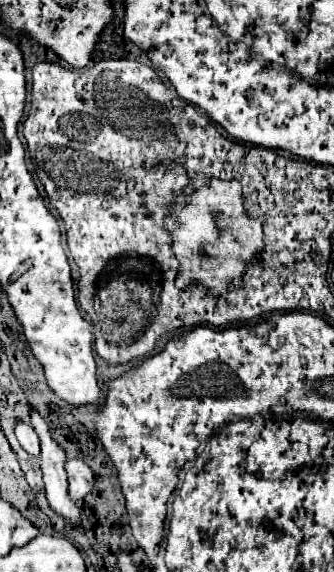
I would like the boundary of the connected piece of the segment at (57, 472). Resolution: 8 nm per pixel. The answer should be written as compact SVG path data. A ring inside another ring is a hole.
M31 410L31 426L41 438L41 472L45 482L45 496L49 508L65 518L67 524L81 528L81 512L67 494L67 474L65 474L65 454L53 442L45 420Z

